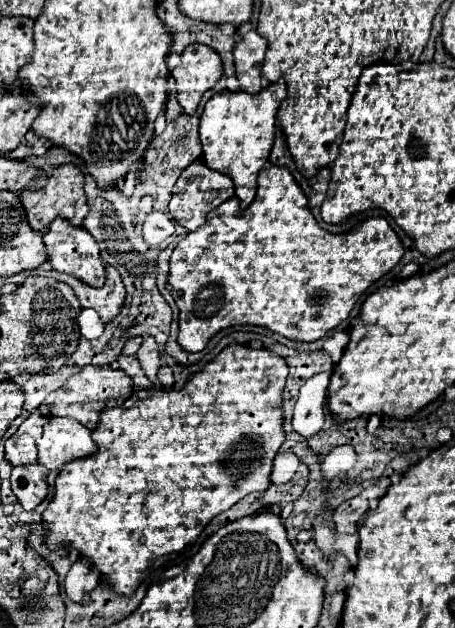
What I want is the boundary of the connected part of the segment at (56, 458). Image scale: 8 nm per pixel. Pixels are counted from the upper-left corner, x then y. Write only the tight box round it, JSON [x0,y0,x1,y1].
[37,417,97,469]

